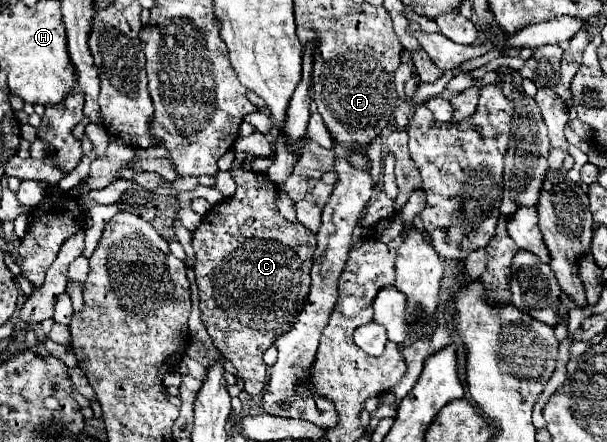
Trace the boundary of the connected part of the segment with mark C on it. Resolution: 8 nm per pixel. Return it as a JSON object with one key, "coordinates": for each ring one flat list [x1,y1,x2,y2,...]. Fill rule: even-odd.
{"coordinates":[[232,168,230,174,238,186,236,194,214,204,212,210,202,216,200,226,194,230,194,274,200,290,202,322,214,346,238,370,244,380,244,390,250,396,258,396,264,390,268,372,262,354,274,344,274,340,278,340,282,332,288,332,288,328,294,326,298,312,302,312,302,304,306,304,306,296,310,292,310,264,312,252,316,248,316,234,310,232,304,224,290,222,280,214,274,202,278,188,268,180,268,176,242,168]]}

